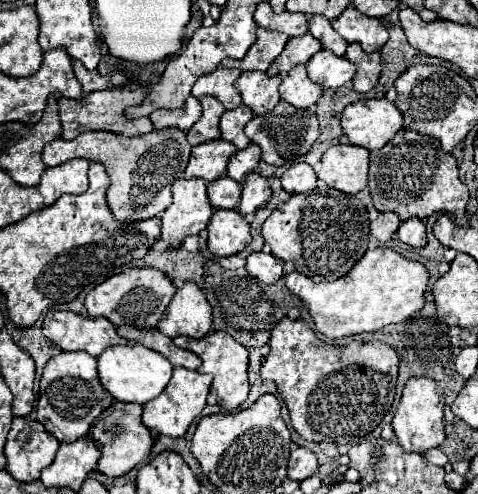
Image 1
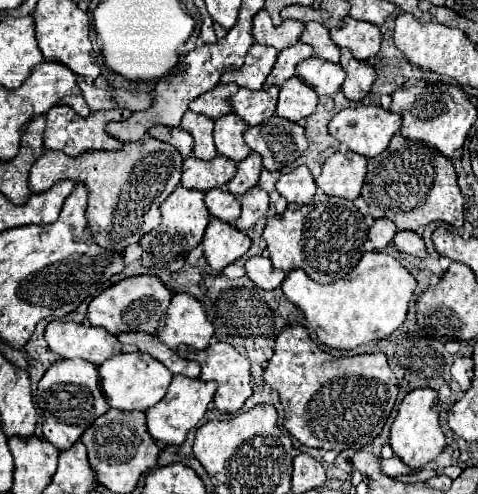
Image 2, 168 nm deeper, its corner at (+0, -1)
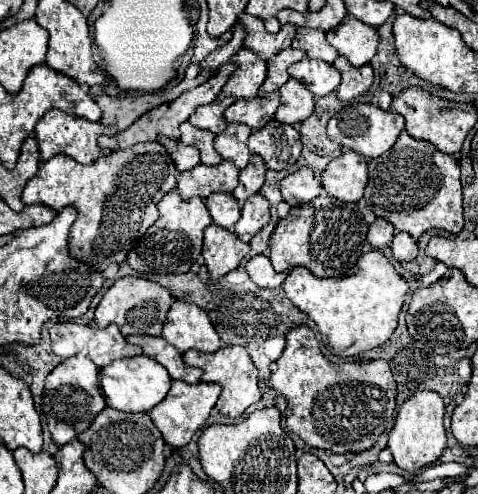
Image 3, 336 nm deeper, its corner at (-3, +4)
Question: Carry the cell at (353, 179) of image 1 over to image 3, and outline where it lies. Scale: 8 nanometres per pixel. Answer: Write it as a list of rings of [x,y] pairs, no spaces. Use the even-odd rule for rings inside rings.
[[[344,151],[332,159],[322,173],[322,187],[340,201],[360,201],[368,183],[368,159],[354,151]]]

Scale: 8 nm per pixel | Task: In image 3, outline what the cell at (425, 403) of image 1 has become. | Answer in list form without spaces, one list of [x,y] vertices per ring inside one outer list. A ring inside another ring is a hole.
[[[426,389],[418,391],[402,403],[396,415],[396,423],[388,437],[388,449],[392,451],[394,463],[400,469],[414,475],[426,465],[438,461],[438,457],[446,449],[446,431],[442,425],[442,417],[444,417],[444,401],[436,391],[426,391]]]

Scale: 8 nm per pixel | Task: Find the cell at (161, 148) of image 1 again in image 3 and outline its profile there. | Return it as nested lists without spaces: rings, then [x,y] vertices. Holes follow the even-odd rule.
[[[152,141],[152,143],[138,143],[128,149],[112,151],[106,157],[96,159],[90,165],[82,165],[68,155],[54,155],[48,161],[40,163],[38,173],[26,183],[22,191],[22,201],[26,205],[32,203],[44,203],[56,211],[60,211],[64,205],[74,205],[78,209],[78,219],[74,221],[70,229],[70,251],[78,259],[86,259],[90,265],[98,269],[106,269],[110,263],[122,263],[128,255],[128,251],[134,247],[136,239],[144,235],[144,231],[158,219],[158,203],[166,193],[176,189],[176,165],[166,151],[164,145]]]

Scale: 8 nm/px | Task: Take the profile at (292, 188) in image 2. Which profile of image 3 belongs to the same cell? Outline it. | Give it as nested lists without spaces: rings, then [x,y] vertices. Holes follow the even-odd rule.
[[[300,167],[296,173],[284,177],[280,181],[282,197],[288,205],[304,205],[310,203],[314,197],[322,195],[322,185],[310,171],[310,167]]]

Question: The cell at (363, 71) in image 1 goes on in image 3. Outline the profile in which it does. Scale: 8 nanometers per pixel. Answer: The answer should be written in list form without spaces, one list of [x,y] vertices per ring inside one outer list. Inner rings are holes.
[[[338,55],[334,67],[342,73],[342,83],[336,89],[336,97],[340,101],[350,101],[362,93],[366,93],[374,81],[374,73],[370,65],[354,67],[344,55]]]

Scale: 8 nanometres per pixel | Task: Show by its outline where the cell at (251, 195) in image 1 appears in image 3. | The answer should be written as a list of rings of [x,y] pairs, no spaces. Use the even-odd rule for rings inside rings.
[[[254,193],[246,199],[242,207],[242,217],[236,223],[234,231],[242,241],[250,241],[270,219],[268,199],[262,193]]]

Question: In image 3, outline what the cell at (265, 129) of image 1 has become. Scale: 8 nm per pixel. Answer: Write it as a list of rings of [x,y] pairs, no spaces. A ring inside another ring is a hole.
[[[270,119],[266,127],[250,135],[248,147],[252,153],[264,159],[268,169],[282,171],[288,169],[300,157],[302,141],[300,141],[300,133],[292,125]]]

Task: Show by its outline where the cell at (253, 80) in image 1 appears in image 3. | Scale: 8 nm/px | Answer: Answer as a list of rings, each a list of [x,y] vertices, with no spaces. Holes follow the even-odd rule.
[[[278,91],[266,95],[266,97],[252,97],[252,99],[238,99],[234,105],[230,105],[224,115],[226,121],[236,121],[252,127],[252,131],[258,131],[264,127],[276,113],[280,103]]]

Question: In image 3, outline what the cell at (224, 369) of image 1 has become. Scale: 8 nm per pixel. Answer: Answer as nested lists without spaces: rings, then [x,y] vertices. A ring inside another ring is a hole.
[[[228,345],[214,353],[200,353],[196,349],[190,349],[184,353],[184,361],[186,361],[186,365],[200,367],[204,371],[200,381],[214,381],[214,383],[222,385],[222,395],[220,395],[216,407],[226,417],[234,419],[234,417],[242,415],[252,403],[256,403],[262,397],[260,389],[258,389],[258,369],[252,363],[246,349],[240,345]]]

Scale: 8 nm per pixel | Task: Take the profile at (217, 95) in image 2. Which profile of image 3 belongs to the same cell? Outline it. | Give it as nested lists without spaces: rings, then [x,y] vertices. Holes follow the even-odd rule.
[[[230,95],[230,97],[222,97],[222,99],[216,99],[208,105],[202,105],[194,111],[194,115],[188,119],[194,127],[200,127],[200,129],[208,129],[212,133],[222,133],[226,129],[226,119],[224,119],[224,109],[230,107],[236,99]]]

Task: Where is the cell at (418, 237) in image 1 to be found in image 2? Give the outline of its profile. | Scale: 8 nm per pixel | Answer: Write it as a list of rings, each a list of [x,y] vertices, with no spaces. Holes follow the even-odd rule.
[[[409,230],[397,232],[395,238],[393,238],[393,244],[399,252],[405,252],[405,254],[411,254],[411,256],[417,256],[417,258],[423,258],[427,254],[425,242],[423,242],[421,236],[417,236],[417,232],[409,232]]]

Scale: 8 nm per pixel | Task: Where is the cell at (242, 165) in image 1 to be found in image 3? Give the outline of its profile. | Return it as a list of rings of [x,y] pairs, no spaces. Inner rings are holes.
[[[254,155],[250,159],[250,163],[240,171],[240,177],[238,177],[238,187],[234,189],[234,197],[238,199],[238,203],[242,205],[248,195],[254,195],[260,191],[262,183],[264,183],[264,173],[266,173],[266,165],[264,165],[264,159],[260,155]]]

